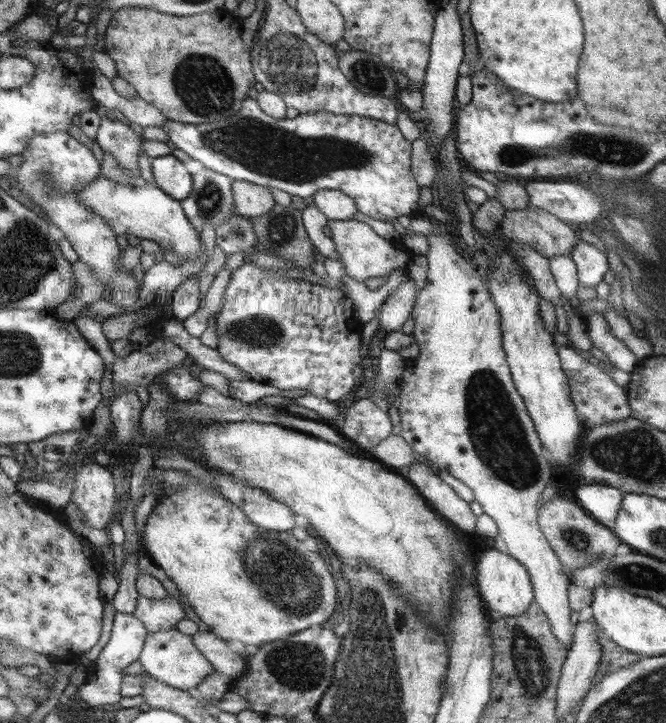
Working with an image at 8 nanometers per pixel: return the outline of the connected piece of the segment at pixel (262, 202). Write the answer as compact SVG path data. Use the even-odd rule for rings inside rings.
M235 180L231 190L234 200L233 213L236 215L247 218L264 216L278 206L270 189L260 184Z

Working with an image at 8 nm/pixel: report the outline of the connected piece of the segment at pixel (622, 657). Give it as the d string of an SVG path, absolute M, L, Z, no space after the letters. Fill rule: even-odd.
M599 627L596 628L596 632L598 632L598 643L602 645L602 658L600 658L600 666L598 666L598 676L608 676L622 667L634 665L641 658L610 640L610 637Z

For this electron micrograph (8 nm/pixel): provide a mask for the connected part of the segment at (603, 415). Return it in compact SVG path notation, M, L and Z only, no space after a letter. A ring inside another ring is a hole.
M558 346L558 352L560 353L562 368L565 368L570 379L570 391L573 392L577 411L581 413L588 429L606 423L618 422L618 419L630 418L632 409L629 407L629 397L625 387L620 388L606 372L602 372L596 364L582 358L571 347Z

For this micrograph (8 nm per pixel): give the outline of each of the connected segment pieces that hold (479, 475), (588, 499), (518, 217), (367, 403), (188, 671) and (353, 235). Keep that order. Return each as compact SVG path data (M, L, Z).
M432 220L432 223L434 225L434 233L429 233L427 238L428 242L430 242L430 247L428 247L428 253L426 253L426 258L428 258L428 261L426 262L428 265L428 272L427 272L427 280L426 285L420 290L420 293L415 298L415 305L414 308L412 308L412 316L415 320L414 329L412 332L412 336L415 337L415 342L418 344L420 348L420 355L418 358L416 358L416 362L414 362L414 368L413 369L406 369L404 370L404 374L402 374L402 380L400 382L400 394L398 394L398 399L396 400L396 406L398 408L398 412L400 415L400 426L402 427L402 432L399 434L402 436L402 438L410 445L412 448L418 453L424 456L426 460L430 460L430 462L433 462L439 469L442 468L442 470L448 470L454 478L458 478L458 480L461 480L469 486L473 490L474 494L474 500L476 502L479 502L483 506L483 512L486 513L494 522L496 523L496 527L498 527L498 533L500 533L500 537L503 540L506 549L507 554L509 556L512 556L515 560L518 560L521 562L522 565L525 566L526 569L529 570L530 577L532 578L533 582L533 591L536 593L536 600L535 603L541 606L542 610L545 612L545 616L549 618L552 626L553 626L553 632L556 634L557 639L562 642L562 644L566 644L566 646L570 647L573 640L573 629L574 626L570 622L572 611L569 606L569 584L571 581L569 580L569 576L566 570L566 567L561 564L560 558L557 556L556 553L554 553L553 548L550 548L548 546L548 542L546 542L546 538L542 536L542 532L540 532L540 528L538 528L538 522L536 522L536 516L538 516L538 496L540 496L540 492L546 488L546 484L548 484L548 480L552 478L552 468L550 468L550 464L548 464L548 460L546 460L546 456L544 456L544 445L541 443L541 437L538 436L536 425L533 423L532 417L529 415L529 412L526 412L526 408L524 408L524 399L522 398L522 395L518 396L518 392L516 392L516 388L514 388L514 383L512 382L512 378L510 378L510 371L512 370L509 367L509 362L506 362L506 356L508 355L505 352L504 344L503 344L503 328L501 325L501 312L497 308L496 302L493 300L493 294L491 293L491 290L488 290L486 288L486 282L482 280L482 276L480 276L480 280L478 280L478 272L474 270L474 266L470 264L470 262L466 262L465 258L460 256L458 252L456 252L456 248L452 246L452 242L450 242L450 234L446 232L446 230L442 230L442 228L439 228L440 224L437 223L436 220Z
M582 484L576 490L576 500L594 520L613 529L624 492L608 484Z
M528 207L518 211L507 210L500 228L504 239L520 240L530 245L536 252L542 253L542 256L549 258L570 255L579 239L577 228L538 207Z
M362 398L351 404L345 413L343 421L336 427L343 437L352 440L357 447L362 447L370 452L370 450L378 446L378 443L392 435L393 426L388 411L381 410L372 399Z
M177 628L148 633L138 661L146 675L182 691L196 688L208 676L214 675L216 672L214 665L202 655L201 649L194 644L193 636L183 634Z
M356 219L329 221L327 226L332 232L332 237L328 242L336 247L336 253L340 255L340 262L345 268L345 273L358 282L378 278L378 276L388 276L393 270L403 270L406 264L411 263L415 255L402 240L392 242L392 239L382 238L364 221Z

